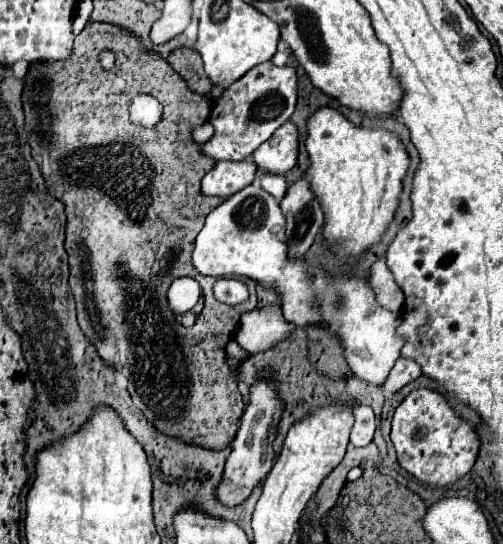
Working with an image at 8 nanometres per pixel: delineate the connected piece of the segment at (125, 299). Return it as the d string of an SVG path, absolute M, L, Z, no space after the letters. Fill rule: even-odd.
M87 22L87 26L77 34L75 38L75 52L69 60L55 60L55 62L35 62L29 64L27 68L27 76L23 78L23 110L25 110L25 132L27 132L27 144L33 150L33 160L39 164L41 174L45 178L47 190L53 198L57 198L59 202L63 202L65 206L65 214L67 214L67 238L65 238L65 250L69 254L69 266L71 266L71 276L69 276L69 286L73 290L75 302L77 302L77 320L79 326L83 330L83 334L91 340L91 344L95 344L99 356L103 356L103 360L111 366L115 366L117 372L121 372L123 376L127 376L129 380L129 394L133 398L133 404L137 408L141 408L141 412L147 416L147 420L161 430L167 436L177 436L181 440L187 442L195 442L203 448L211 448L211 450L223 450L237 434L239 430L239 420L243 414L243 402L241 402L241 394L237 390L237 376L235 370L227 364L227 352L225 346L227 342L235 336L237 324L241 314L245 314L247 310L253 310L257 306L257 296L255 296L255 282L249 280L247 284L251 284L251 298L245 304L239 306L227 306L227 304L219 304L213 298L213 284L215 278L211 276L199 276L199 272L195 272L195 266L191 264L191 248L195 248L195 236L201 232L205 216L223 202L223 198L207 198L201 194L199 186L201 186L201 178L215 166L215 160L201 156L199 152L199 144L195 144L191 140L191 128L195 128L197 124L207 122L209 112L211 112L211 104L209 98L199 96L195 92L189 90L187 82L169 66L169 62L157 54L155 50L145 50L141 44L141 38L117 24L107 24L107 22ZM103 48L111 48L117 54L117 62L115 66L107 72L99 66L99 52ZM139 92L149 92L159 96L159 102L165 106L165 118L163 124L159 124L157 130L145 130L145 128L137 128L131 124L129 120L129 112L127 112L127 104L129 100L139 94ZM181 276L191 276L199 282L201 290L203 290L203 298L205 298L205 308L207 314L199 314L195 320L193 328L185 328L181 322L177 322L173 310L167 304L167 288L175 278Z

